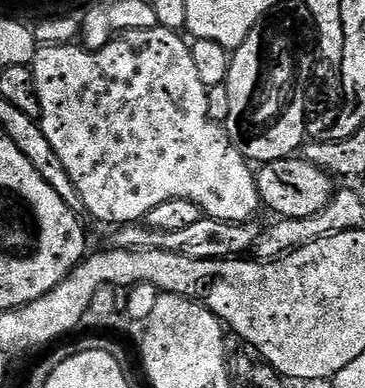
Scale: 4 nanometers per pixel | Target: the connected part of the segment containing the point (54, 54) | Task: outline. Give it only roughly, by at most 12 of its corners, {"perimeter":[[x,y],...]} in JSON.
{"perimeter":[[158,26],[39,46],[44,137],[86,213],[187,199],[260,211],[208,117],[190,43]]}

